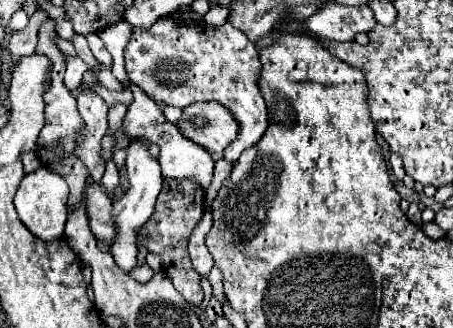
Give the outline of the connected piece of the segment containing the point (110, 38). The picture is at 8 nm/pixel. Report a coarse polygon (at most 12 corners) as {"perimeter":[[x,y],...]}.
{"perimeter":[[123,20],[99,32],[113,56],[117,80],[129,80],[123,50],[129,44],[131,26]]}

